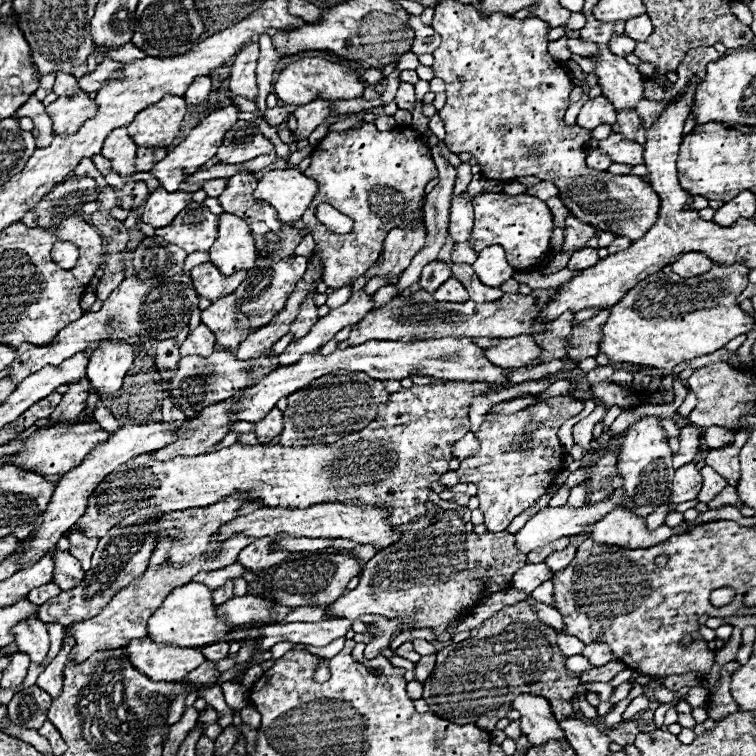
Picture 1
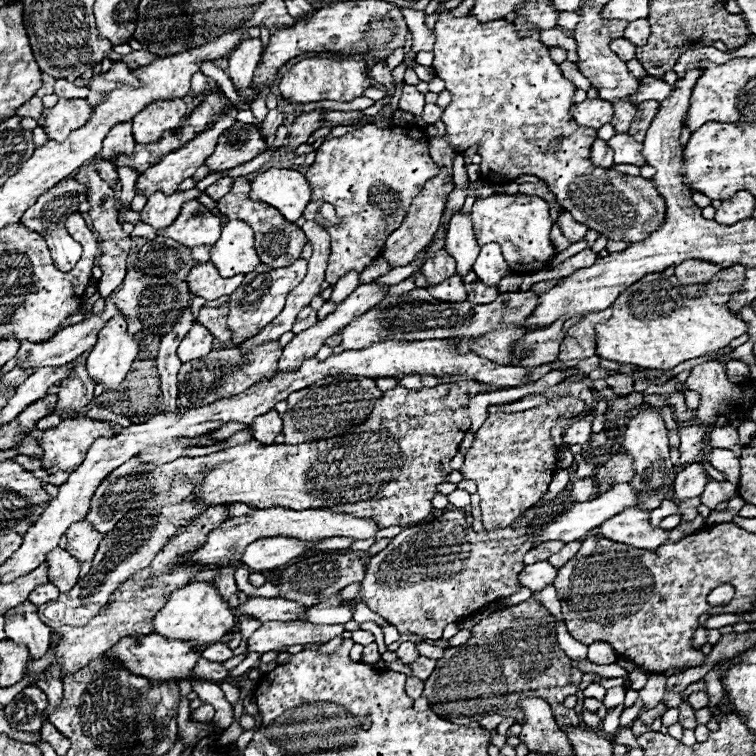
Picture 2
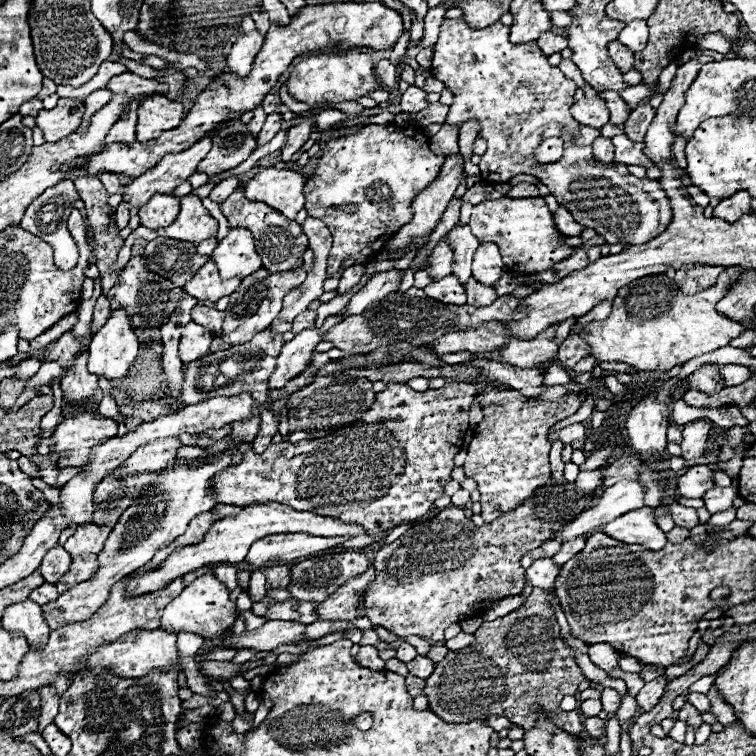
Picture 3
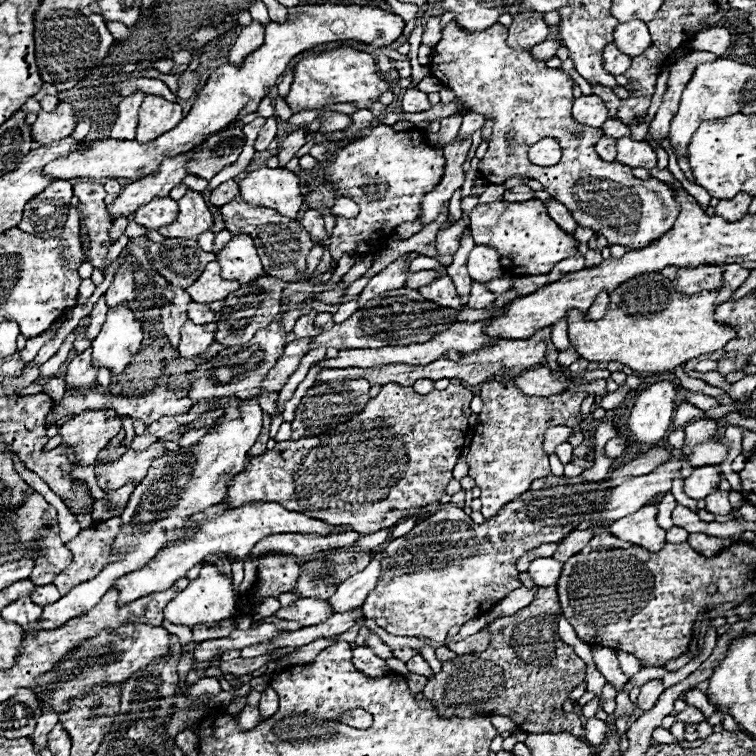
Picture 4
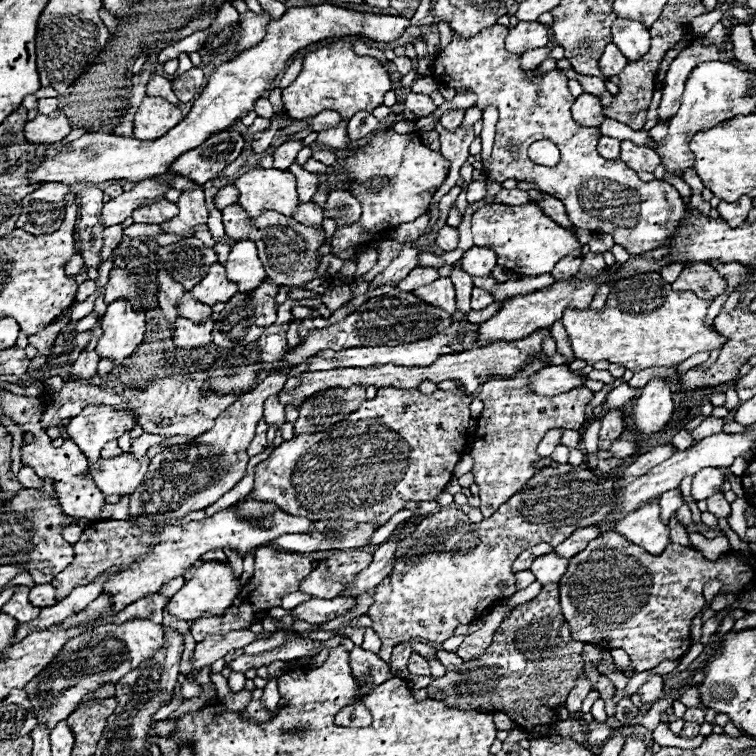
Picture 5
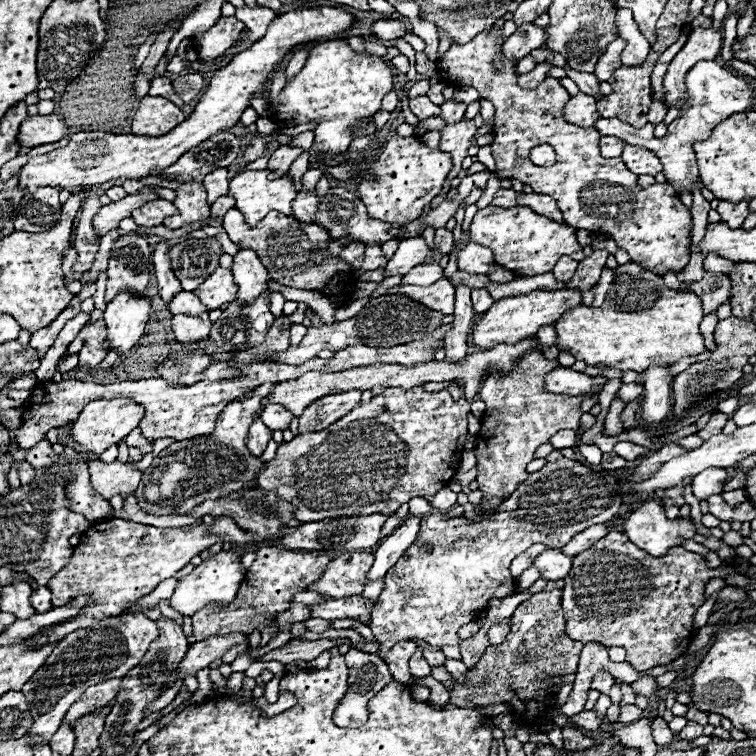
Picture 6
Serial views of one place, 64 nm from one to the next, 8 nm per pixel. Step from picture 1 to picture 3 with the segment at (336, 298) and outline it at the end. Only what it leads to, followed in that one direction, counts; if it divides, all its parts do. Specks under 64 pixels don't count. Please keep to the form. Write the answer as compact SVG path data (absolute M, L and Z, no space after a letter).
M354 264L354 266L350 266L348 270L344 270L344 274L342 274L342 278L340 278L340 284L338 284L336 294L344 294L344 292L348 292L352 286L356 286L356 282L358 282L358 280L360 280L360 276L364 274L366 266L368 266L368 264Z

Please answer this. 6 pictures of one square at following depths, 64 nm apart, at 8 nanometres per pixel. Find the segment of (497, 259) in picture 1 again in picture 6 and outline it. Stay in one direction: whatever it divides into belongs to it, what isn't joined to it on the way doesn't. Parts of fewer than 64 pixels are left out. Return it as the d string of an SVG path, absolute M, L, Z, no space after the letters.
M468 240L464 244L464 248L458 252L456 264L458 264L458 270L470 272L470 274L486 274L490 270L490 266L494 264L494 256L492 256L490 248Z

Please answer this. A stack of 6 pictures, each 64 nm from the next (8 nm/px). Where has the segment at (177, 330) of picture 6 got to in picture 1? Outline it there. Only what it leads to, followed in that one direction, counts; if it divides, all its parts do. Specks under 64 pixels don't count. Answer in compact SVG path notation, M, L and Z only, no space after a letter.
M200 324L196 330L188 334L188 338L180 346L180 356L210 356L214 348L214 334Z

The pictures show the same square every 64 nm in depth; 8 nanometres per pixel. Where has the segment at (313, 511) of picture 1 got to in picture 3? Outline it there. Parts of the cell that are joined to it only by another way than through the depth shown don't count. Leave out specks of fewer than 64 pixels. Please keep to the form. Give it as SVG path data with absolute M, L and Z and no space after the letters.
M270 502L270 504L248 504L238 514L230 514L222 520L216 520L214 526L208 528L206 536L198 544L190 544L190 548L178 548L178 552L172 552L158 568L148 570L144 576L132 578L126 582L126 596L140 596L142 592L152 592L158 588L164 588L170 584L170 580L176 580L178 576L184 576L188 572L194 572L206 564L218 564L218 562L230 562L238 564L246 558L250 546L270 534L294 534L294 532L306 532L312 536L360 536L366 534L364 528L354 524L342 524L338 520L318 516L312 512L298 512L284 504Z

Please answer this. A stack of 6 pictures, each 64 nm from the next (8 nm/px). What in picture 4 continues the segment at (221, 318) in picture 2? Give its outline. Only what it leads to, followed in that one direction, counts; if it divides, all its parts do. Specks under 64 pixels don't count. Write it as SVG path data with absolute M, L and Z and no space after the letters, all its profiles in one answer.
M190 302L188 304L188 318L194 324L208 324L208 322L214 322L214 312L208 308L208 304Z

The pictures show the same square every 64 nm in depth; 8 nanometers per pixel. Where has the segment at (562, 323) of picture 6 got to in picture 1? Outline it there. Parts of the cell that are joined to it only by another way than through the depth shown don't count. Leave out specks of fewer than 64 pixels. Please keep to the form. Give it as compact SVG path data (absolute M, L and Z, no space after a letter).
M732 264L732 266L714 266L710 272L690 280L682 280L674 272L650 274L646 280L640 280L632 290L628 290L618 304L610 308L610 318L602 326L600 352L604 352L614 362L630 362L638 366L672 370L680 362L688 362L692 358L712 354L724 348L732 338L748 334L750 328L754 326L754 318L746 316L736 304L738 292L742 292L748 284L748 272L750 272L748 266Z

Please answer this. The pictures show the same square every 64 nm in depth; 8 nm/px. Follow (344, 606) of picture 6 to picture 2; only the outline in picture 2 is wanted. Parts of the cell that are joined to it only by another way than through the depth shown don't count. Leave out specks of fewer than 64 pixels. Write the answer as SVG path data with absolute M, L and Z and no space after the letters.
M248 598L246 604L238 606L238 612L254 616L260 622L294 620L302 616L302 612L306 612L306 606L294 604L292 600L282 600L282 598Z

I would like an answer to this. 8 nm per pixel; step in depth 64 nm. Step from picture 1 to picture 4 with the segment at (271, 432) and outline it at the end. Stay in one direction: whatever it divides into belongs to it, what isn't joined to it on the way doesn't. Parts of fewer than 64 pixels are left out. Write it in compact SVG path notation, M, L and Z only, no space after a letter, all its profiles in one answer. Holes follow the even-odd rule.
M386 384L378 396L372 398L362 412L358 412L358 416L352 416L352 420L332 426L322 436L278 442L268 452L266 444L270 440L270 416L264 414L264 428L256 444L248 450L248 456L252 458L248 458L250 462L244 472L240 472L228 488L228 506L236 508L248 502L274 500L276 504L290 508L290 512L306 512L306 516L318 516L318 520L326 520L328 524L350 524L356 532L364 534L392 528L400 510L410 510L414 516L426 504L440 500L446 494L444 490L452 480L452 468L458 462L466 442L472 398L474 392L462 384L450 384L446 390L432 390L426 396L416 394L414 388ZM126 484L122 486L120 490L114 490L114 492L108 492L108 504L114 504L114 506L124 506L130 498L130 494L134 492L136 484Z

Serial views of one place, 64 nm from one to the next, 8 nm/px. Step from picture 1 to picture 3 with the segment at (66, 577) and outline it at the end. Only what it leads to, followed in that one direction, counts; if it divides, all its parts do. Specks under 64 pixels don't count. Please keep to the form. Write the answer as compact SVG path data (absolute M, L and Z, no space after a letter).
M56 544L54 548L50 548L44 556L44 562L40 564L38 572L42 574L42 578L50 584L54 584L62 574L66 574L70 570L70 564L72 564L72 558L70 554L64 550L64 546Z

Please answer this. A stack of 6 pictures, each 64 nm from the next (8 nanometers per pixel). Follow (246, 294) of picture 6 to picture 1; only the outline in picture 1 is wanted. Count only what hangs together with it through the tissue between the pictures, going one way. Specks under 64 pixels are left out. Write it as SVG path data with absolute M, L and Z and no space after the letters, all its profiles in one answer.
M224 212L220 214L218 230L220 236L210 248L210 262L226 276L238 270L250 270L258 254L248 224L242 218Z

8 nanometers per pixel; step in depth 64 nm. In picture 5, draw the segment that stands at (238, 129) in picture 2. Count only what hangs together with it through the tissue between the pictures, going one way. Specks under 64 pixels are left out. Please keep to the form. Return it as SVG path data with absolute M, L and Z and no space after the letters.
M218 132L198 148L182 154L170 170L196 184L204 184L232 164L244 148L244 138L238 132Z

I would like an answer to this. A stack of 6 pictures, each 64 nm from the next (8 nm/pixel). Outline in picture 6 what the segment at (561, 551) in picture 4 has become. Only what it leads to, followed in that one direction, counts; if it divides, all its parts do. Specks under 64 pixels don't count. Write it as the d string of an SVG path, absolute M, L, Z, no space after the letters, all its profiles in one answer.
M596 524L596 526L592 526L592 528L586 528L586 530L582 530L580 534L576 534L576 536L562 548L562 552L570 554L570 556L576 556L576 554L584 552L586 548L590 548L592 544L596 544L596 542L598 542L600 538L604 538L608 532L610 532L610 530L608 530L604 524Z

